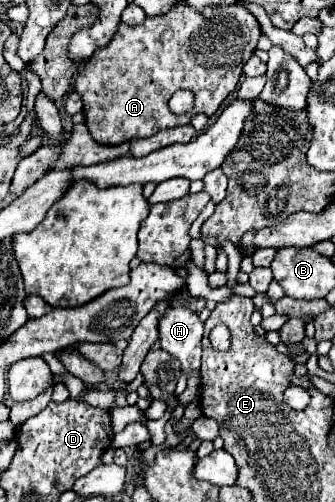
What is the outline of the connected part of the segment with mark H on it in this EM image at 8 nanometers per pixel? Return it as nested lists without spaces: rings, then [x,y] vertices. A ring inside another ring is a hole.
[[[173,304],[159,318],[159,344],[173,354],[189,376],[201,368],[203,322],[183,304]]]

